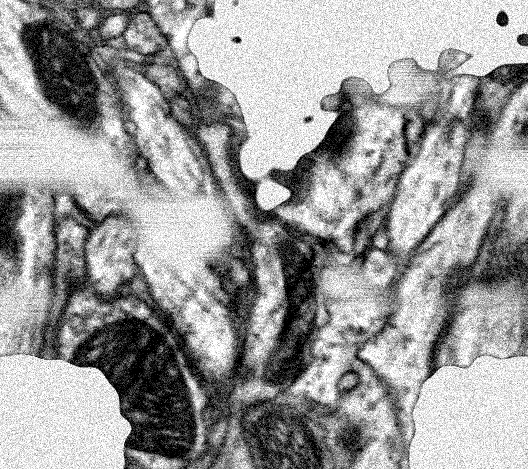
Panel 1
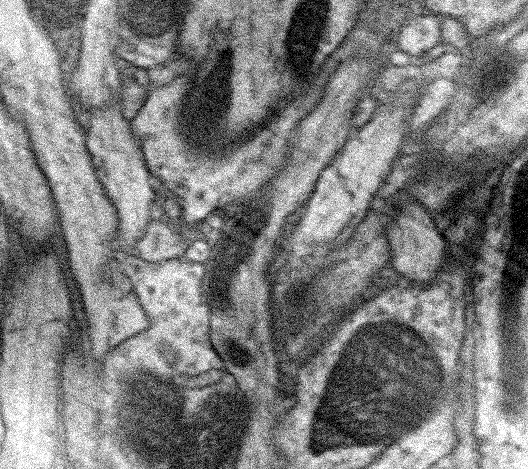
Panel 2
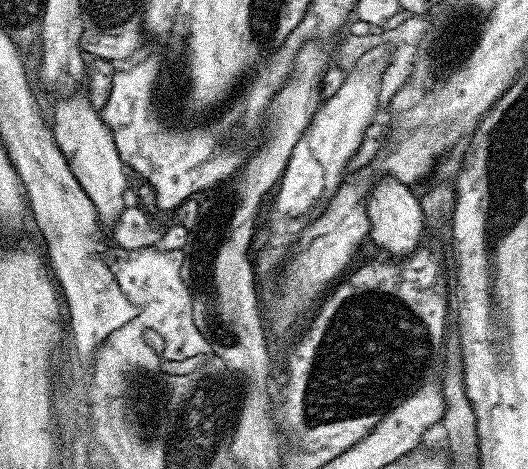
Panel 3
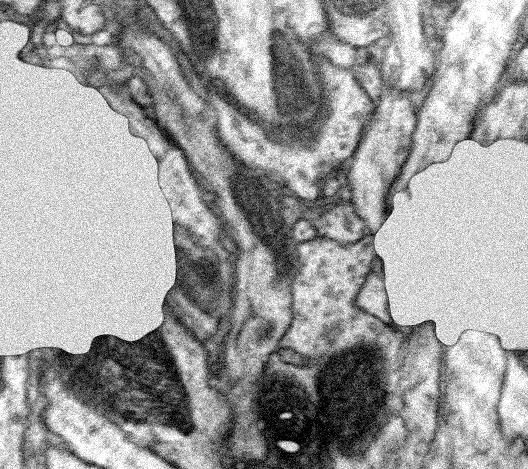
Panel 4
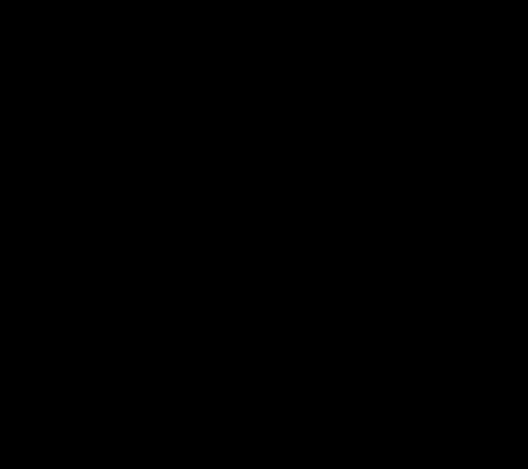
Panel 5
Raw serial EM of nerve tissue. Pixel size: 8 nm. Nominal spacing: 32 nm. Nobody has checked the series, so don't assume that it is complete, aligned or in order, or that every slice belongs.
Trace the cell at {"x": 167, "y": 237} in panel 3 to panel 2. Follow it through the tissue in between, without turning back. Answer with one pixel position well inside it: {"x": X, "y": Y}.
{"x": 198, "y": 251}

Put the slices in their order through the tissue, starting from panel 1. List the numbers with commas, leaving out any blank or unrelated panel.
1, 3, 2, 4

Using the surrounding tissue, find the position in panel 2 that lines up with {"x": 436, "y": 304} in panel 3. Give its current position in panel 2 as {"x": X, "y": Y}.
{"x": 452, "y": 338}

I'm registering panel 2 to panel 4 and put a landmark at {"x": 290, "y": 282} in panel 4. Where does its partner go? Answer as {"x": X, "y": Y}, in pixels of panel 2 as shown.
{"x": 212, "y": 303}

